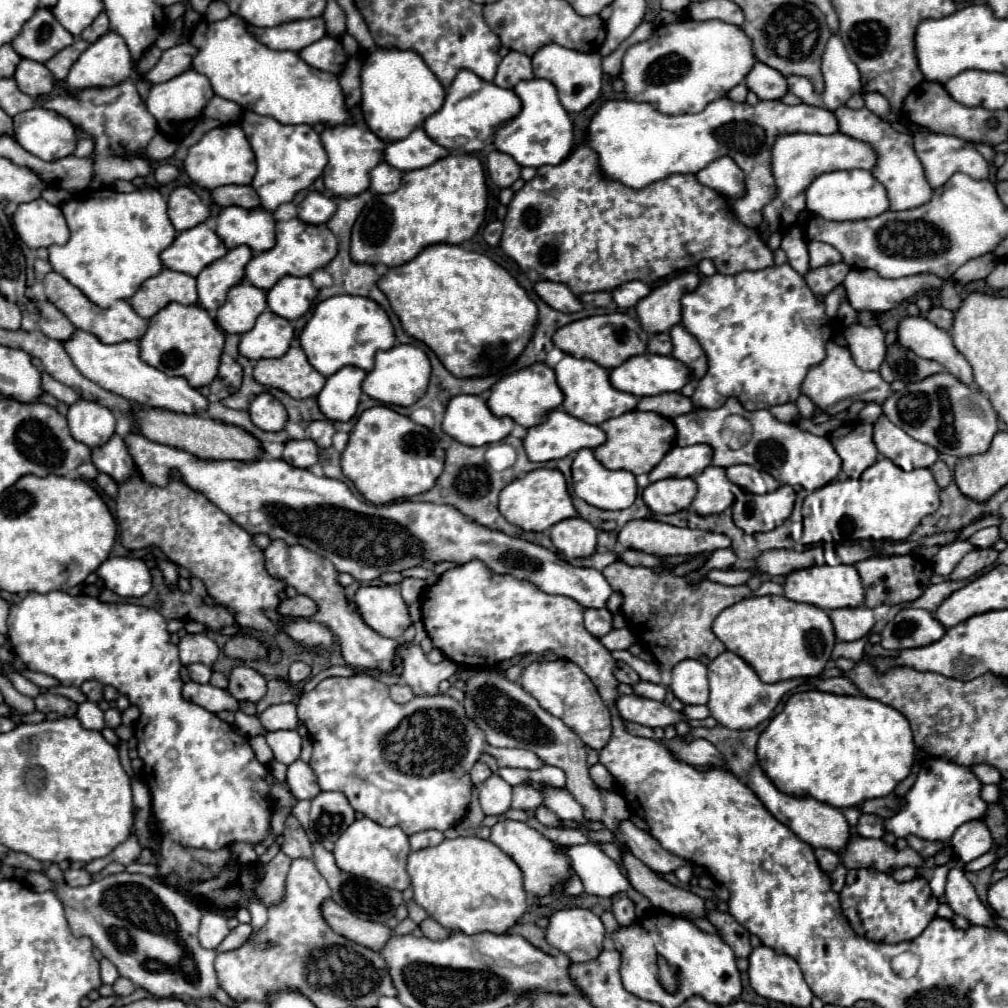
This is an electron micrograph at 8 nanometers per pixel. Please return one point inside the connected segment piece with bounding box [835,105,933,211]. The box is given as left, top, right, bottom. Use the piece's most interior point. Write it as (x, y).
(898, 168)

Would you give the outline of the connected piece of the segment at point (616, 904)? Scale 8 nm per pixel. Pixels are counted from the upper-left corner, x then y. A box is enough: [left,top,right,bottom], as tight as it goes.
[613,893,635,927]

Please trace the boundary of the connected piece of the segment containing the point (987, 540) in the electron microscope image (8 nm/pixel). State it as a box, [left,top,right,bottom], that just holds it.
[971,527,999,547]

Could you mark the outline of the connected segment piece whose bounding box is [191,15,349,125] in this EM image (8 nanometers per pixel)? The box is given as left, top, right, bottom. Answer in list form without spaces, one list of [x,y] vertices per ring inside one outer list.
[[[229,15],[215,23],[203,19],[195,27],[191,43],[197,47],[193,69],[207,75],[215,95],[235,101],[247,111],[273,117],[285,125],[339,125],[339,121],[347,121],[349,109],[343,105],[343,89],[339,89],[337,75],[309,67],[297,53],[265,47],[247,31],[241,17]]]

